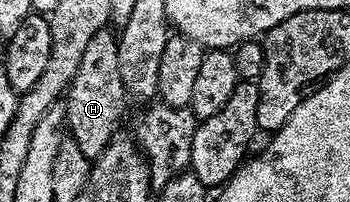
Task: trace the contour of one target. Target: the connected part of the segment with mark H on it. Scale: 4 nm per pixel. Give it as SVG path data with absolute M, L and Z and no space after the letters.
M94 44L87 48L87 52L83 52L83 61L80 62L79 69L71 80L67 97L63 102L71 140L79 144L83 156L91 160L96 160L118 133L117 125L125 114L125 98L127 99L127 91L122 86L117 71L117 47L113 44L101 45Z

